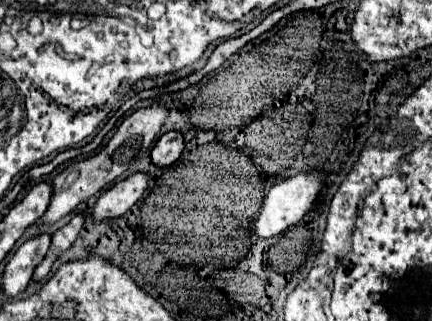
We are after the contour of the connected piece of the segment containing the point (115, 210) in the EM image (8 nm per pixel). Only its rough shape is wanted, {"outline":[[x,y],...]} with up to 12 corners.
{"outline":[[136,173],[106,189],[94,221],[122,217],[146,191],[148,175]]}

